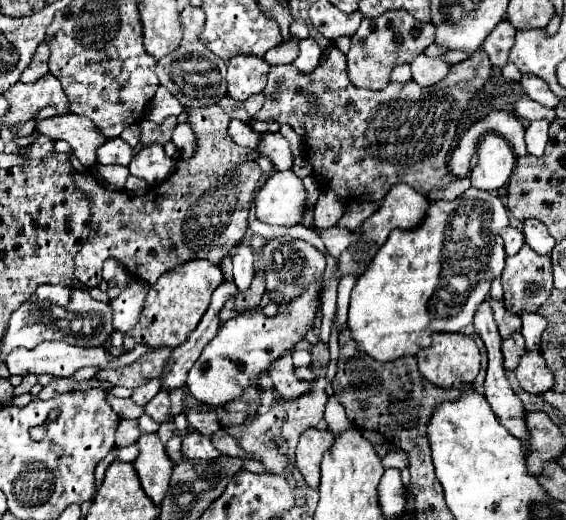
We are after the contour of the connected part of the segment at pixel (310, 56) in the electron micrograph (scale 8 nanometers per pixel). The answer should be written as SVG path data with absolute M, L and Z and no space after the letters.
M305 38L299 42L299 56L293 62L303 74L311 74L311 70L315 70L315 66L319 66L319 58L321 58L321 48L313 38Z

